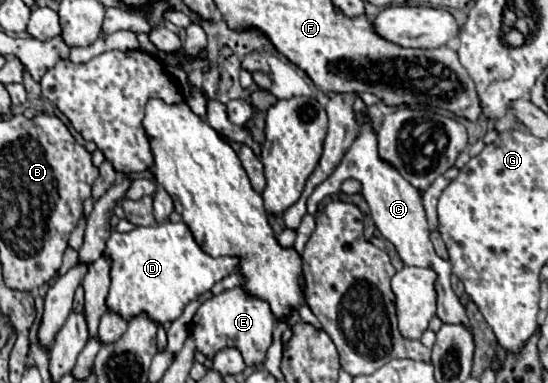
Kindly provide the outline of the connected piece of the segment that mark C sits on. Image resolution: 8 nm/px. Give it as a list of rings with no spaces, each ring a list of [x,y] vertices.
[[[364,123],[360,127],[360,133],[356,137],[356,141],[352,143],[352,147],[348,149],[348,153],[344,155],[344,159],[340,161],[340,165],[336,167],[336,171],[325,181],[320,183],[314,189],[314,193],[308,197],[308,213],[314,215],[318,203],[326,197],[326,195],[334,195],[340,191],[342,181],[346,179],[358,179],[362,183],[362,195],[370,207],[370,215],[378,227],[378,231],[382,233],[384,239],[388,239],[400,259],[404,261],[404,265],[418,265],[418,267],[430,267],[436,271],[436,295],[438,295],[438,319],[442,323],[452,323],[452,325],[466,325],[470,331],[470,321],[466,315],[466,307],[460,303],[460,297],[452,291],[450,287],[450,273],[452,273],[452,265],[450,261],[444,261],[442,257],[436,255],[432,241],[430,241],[430,231],[426,225],[426,213],[422,207],[422,197],[420,193],[388,163],[384,163],[378,157],[378,143],[376,143],[376,133],[372,131],[370,123]]]

